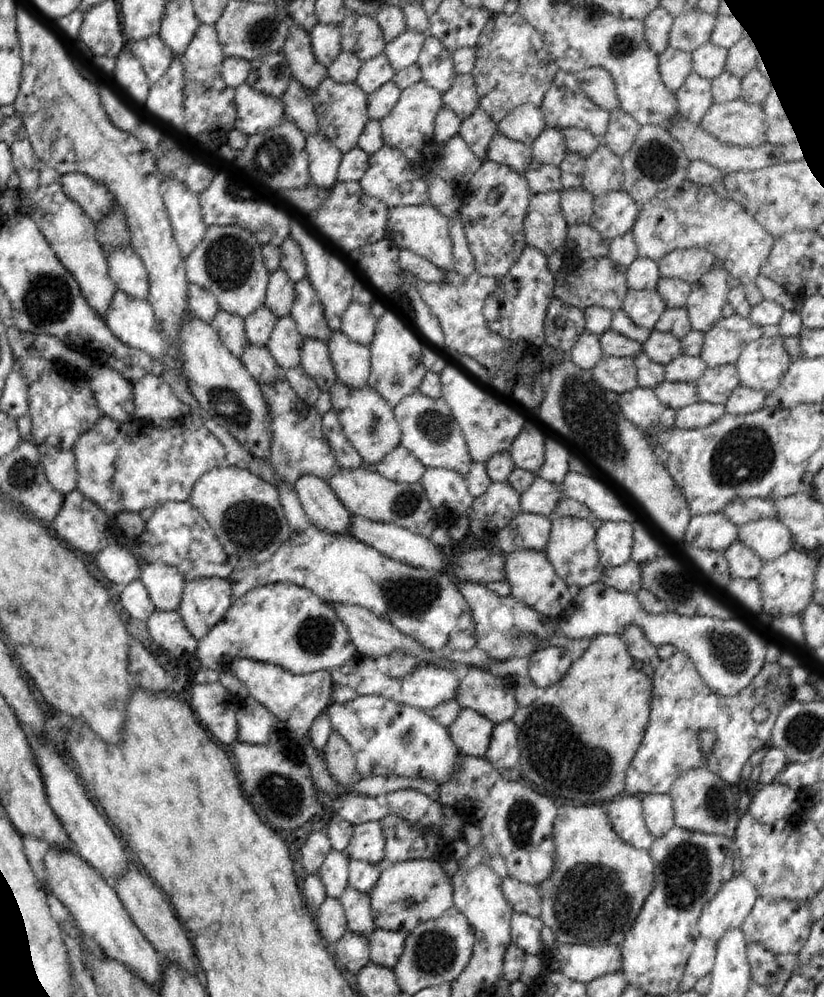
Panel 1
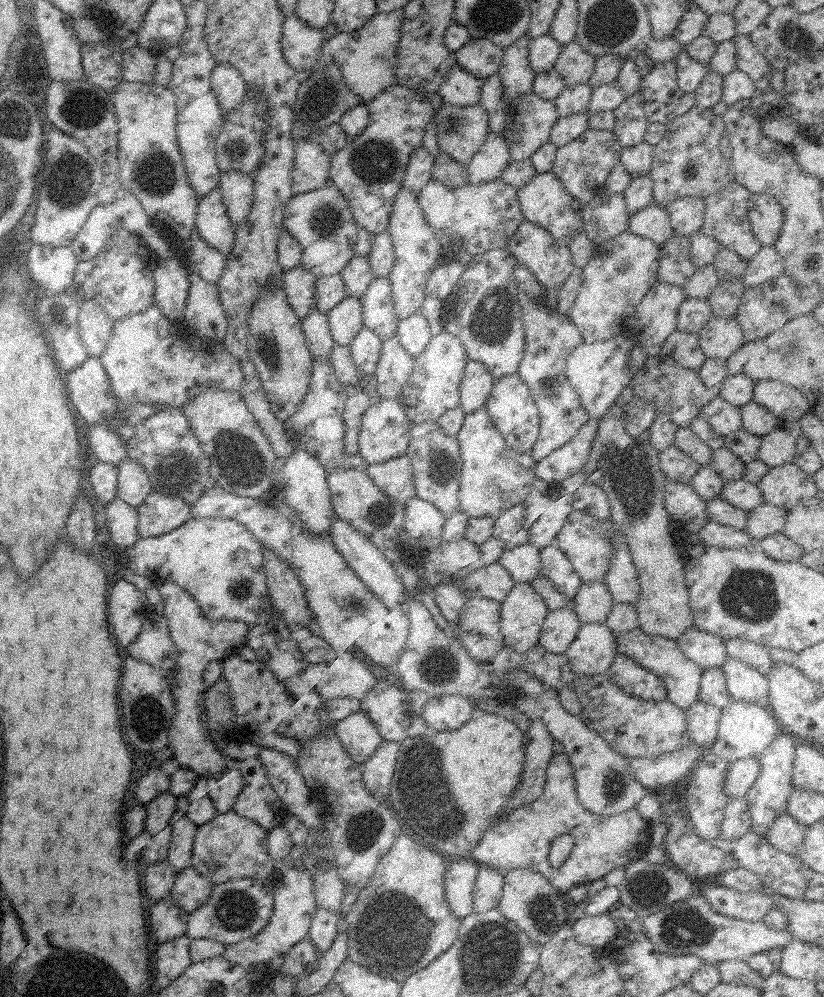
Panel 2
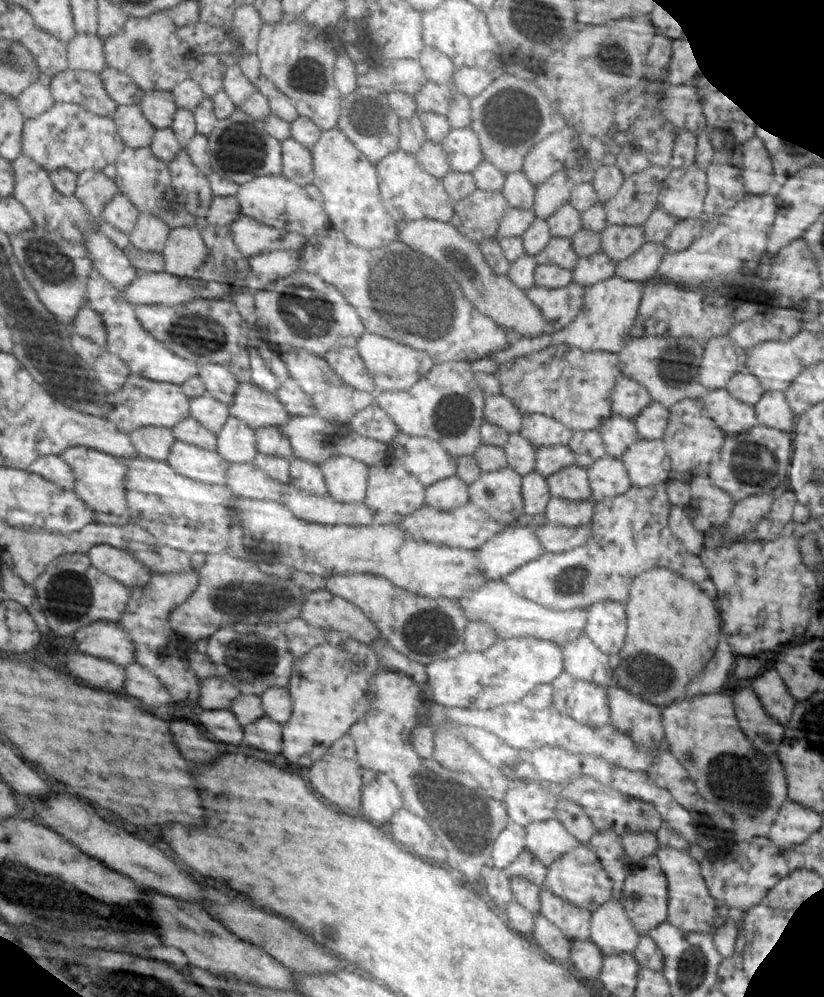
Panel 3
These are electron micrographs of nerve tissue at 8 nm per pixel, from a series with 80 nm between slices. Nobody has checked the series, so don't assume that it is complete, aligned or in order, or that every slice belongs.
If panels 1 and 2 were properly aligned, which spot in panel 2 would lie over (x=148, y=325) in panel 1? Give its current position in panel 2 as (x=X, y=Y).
(x=229, y=239)

